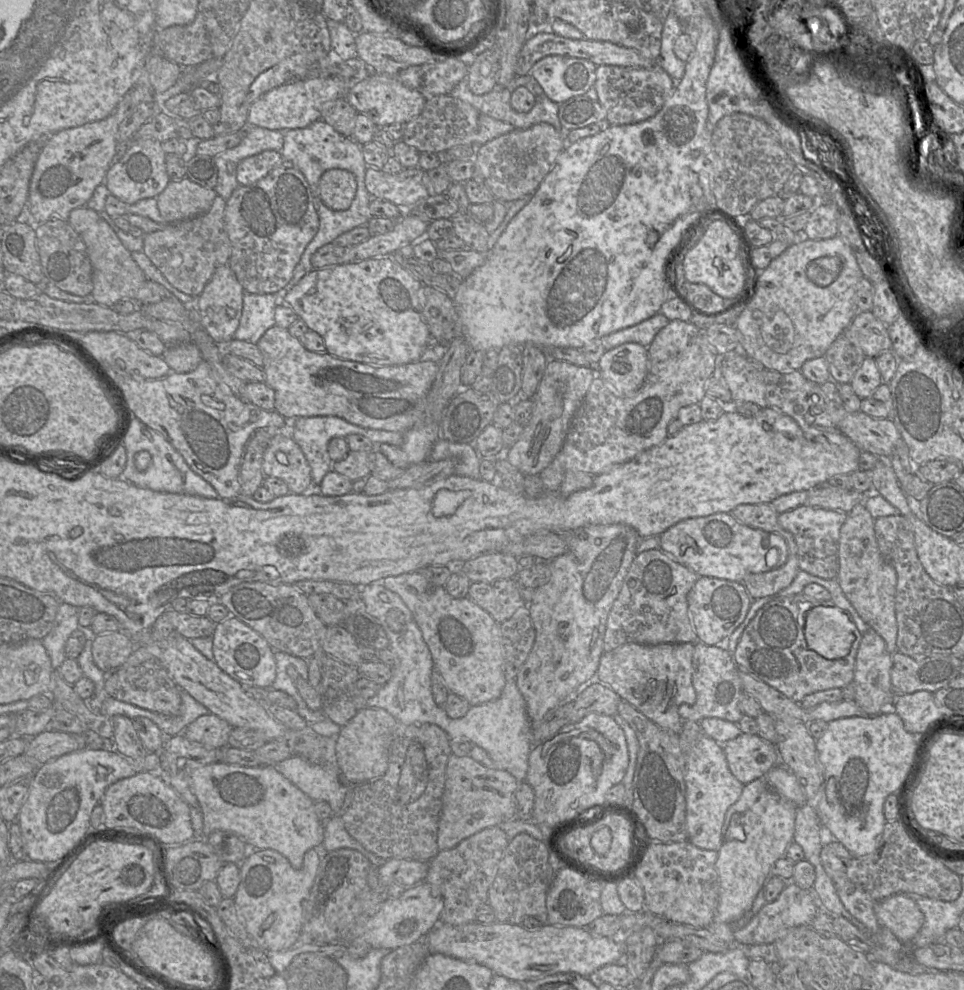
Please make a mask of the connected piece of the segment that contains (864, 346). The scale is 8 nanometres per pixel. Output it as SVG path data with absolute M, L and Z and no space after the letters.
M872 311L858 312L844 331L844 335L865 357L875 359L881 353L892 350L888 326L877 319Z

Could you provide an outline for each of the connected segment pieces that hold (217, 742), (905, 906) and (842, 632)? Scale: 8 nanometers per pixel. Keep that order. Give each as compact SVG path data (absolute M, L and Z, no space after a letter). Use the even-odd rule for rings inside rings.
M210 712L190 723L182 735L205 747L224 748L228 746L232 728L226 720Z
M906 894L876 902L874 913L880 926L888 928L902 942L914 938L924 923L924 914Z
M836 606L812 608L806 616L804 636L811 650L829 660L848 655L855 640L846 611Z

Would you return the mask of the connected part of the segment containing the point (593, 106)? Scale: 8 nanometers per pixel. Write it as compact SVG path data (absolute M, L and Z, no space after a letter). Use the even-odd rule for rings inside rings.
M586 94L575 96L559 105L558 117L565 132L583 128L590 124L606 121L606 111L599 101L590 99Z

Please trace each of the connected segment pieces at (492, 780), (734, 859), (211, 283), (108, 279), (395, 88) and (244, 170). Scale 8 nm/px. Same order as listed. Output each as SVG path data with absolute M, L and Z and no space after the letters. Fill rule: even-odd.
M451 754L446 766L446 779L442 795L442 809L438 822L437 845L439 851L454 848L462 840L492 826L499 826L516 817L514 794L520 782L509 772L488 768L470 756Z
M765 777L757 778L743 786L742 793L738 800L726 811L722 826L722 844L717 851L716 869L719 875L719 902L713 918L714 923L732 923L740 919L753 905L753 902L764 886L766 879L770 879L770 869L779 858L785 856L786 850L793 842L795 816L797 806L778 794L765 780ZM733 814L742 814L739 824L745 832L745 840L726 840L730 820Z
M228 264L218 267L197 297L201 323L219 345L234 339L243 308L244 289Z
M87 206L73 209L68 222L87 247L92 265L93 301L106 307L112 307L123 299L135 301L135 296L147 281L147 277L110 225L94 209Z
M373 73L363 80L353 82L346 95L346 100L358 113L366 115L379 128L393 124L406 124L421 114L427 98L415 89L401 84L389 74Z
M266 150L239 162L236 170L239 185L248 186L265 177L284 161L281 152Z

